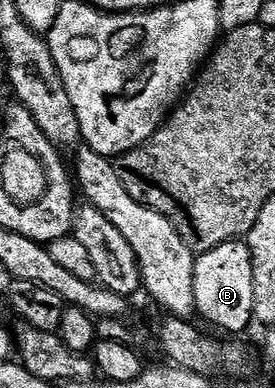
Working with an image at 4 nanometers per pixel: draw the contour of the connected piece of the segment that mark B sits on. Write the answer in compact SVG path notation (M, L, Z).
M246 240L221 243L221 247L213 247L213 251L196 256L193 295L196 314L217 328L227 333L239 333L253 325L253 259Z

